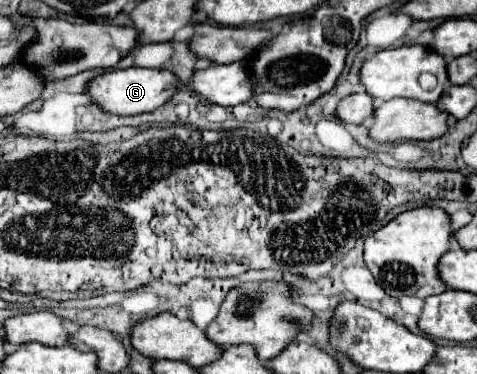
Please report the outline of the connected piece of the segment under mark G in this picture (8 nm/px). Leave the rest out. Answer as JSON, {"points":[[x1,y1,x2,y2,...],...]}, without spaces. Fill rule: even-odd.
{"points":[[128,67,128,69,112,69,88,83,86,95,92,99,94,105,104,109,106,113,130,117,138,113,148,113,164,105,176,89,176,75,162,69,142,69,142,67]]}

